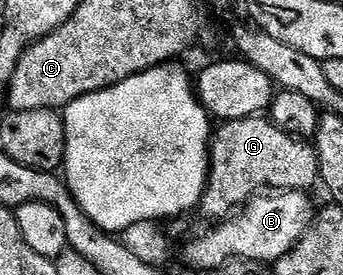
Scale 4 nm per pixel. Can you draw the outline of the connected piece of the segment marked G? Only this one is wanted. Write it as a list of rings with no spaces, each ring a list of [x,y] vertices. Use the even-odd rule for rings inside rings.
[[[263,115],[226,120],[215,129],[212,138],[208,185],[198,212],[212,220],[208,222],[219,222],[243,208],[261,190],[302,192],[317,187],[319,179],[318,154],[309,141],[278,130]]]

